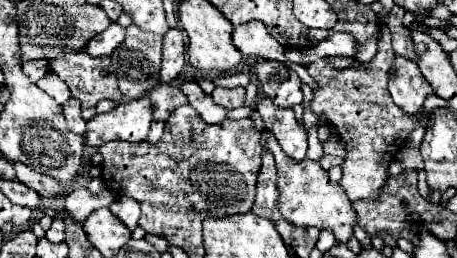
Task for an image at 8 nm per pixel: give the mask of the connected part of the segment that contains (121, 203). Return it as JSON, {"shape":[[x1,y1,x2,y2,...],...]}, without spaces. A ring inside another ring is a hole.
{"shape":[[116,196,114,202,108,206,110,212,120,218,124,222,124,226,128,230,134,230,138,226,138,218,140,218,140,206,134,198,128,196]]}

